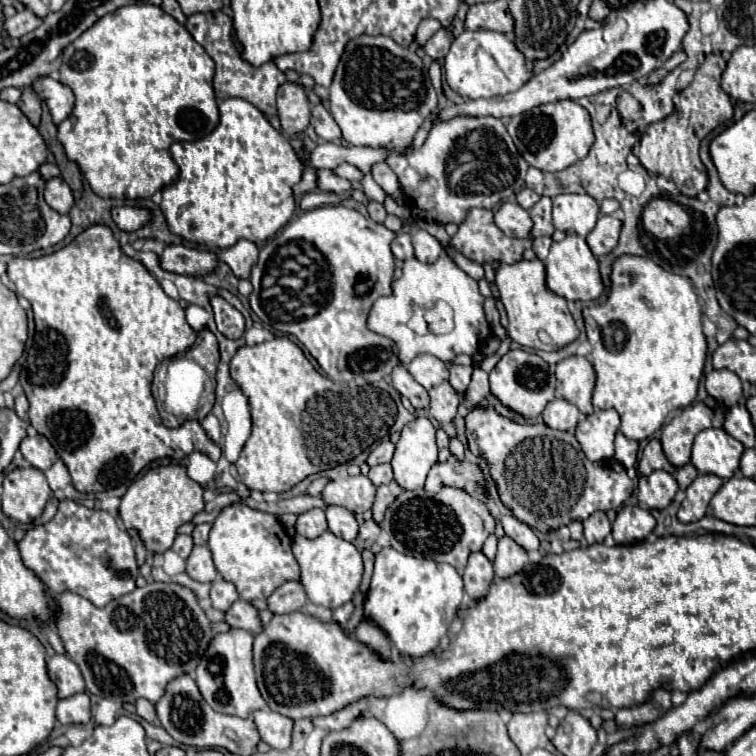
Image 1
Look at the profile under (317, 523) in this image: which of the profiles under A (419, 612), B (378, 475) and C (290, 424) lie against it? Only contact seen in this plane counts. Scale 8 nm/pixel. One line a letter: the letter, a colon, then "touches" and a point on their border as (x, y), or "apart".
A: apart
B: apart
C: apart

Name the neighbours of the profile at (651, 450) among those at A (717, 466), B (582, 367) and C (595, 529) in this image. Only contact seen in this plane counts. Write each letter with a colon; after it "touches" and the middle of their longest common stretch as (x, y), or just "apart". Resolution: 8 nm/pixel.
A: apart
B: apart
C: apart

